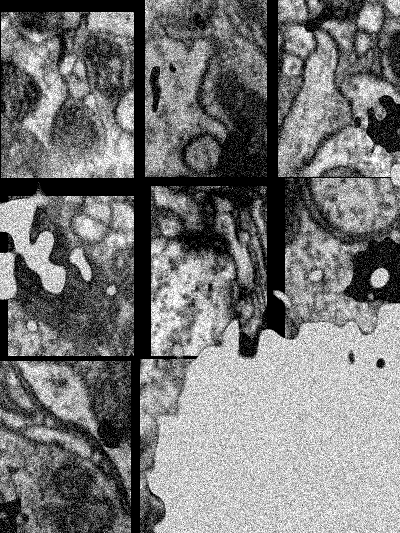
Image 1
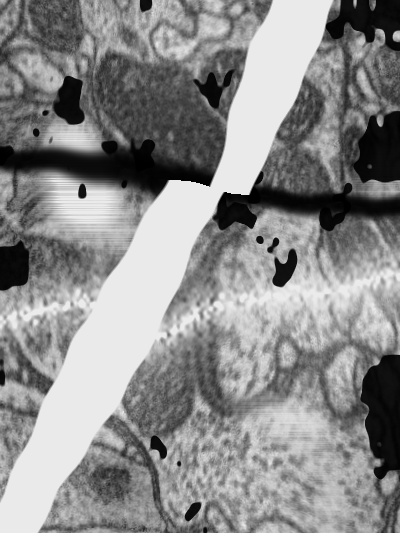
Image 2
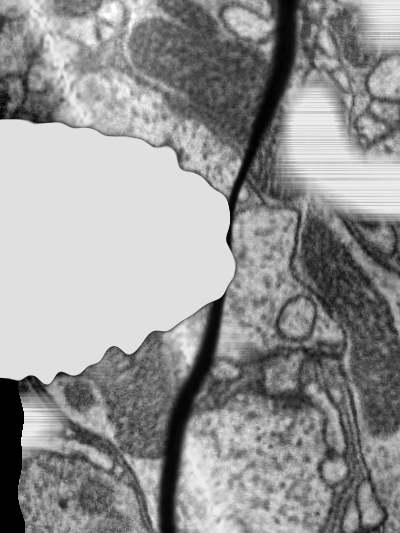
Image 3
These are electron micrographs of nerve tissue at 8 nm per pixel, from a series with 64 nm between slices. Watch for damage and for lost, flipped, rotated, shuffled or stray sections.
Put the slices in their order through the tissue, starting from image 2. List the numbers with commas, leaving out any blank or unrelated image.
2, 3, 1

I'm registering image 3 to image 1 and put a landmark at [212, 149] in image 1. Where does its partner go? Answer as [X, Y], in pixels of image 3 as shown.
[304, 315]

